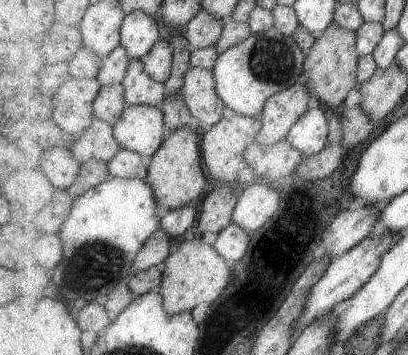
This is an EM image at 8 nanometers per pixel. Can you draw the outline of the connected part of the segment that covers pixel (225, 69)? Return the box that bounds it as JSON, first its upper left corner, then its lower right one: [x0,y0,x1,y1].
[213,29,307,118]

